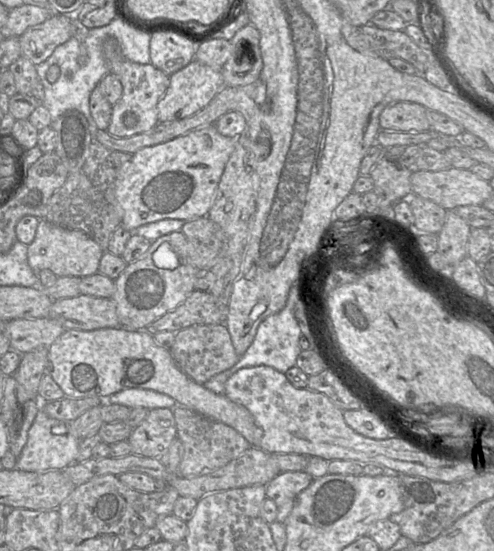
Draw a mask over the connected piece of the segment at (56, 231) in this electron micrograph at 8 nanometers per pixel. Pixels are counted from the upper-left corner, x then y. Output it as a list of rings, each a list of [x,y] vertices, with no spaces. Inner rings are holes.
[[[45,219],[39,220],[35,238],[32,243],[27,245],[28,264],[36,275],[43,269],[49,269],[57,277],[87,277],[98,272],[99,263],[103,254],[104,251],[102,248],[84,232],[59,227]]]

